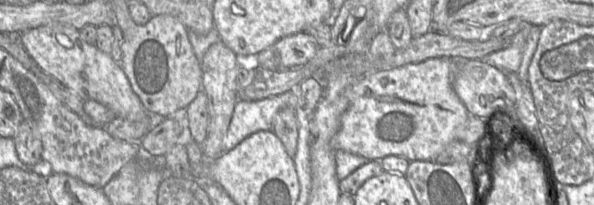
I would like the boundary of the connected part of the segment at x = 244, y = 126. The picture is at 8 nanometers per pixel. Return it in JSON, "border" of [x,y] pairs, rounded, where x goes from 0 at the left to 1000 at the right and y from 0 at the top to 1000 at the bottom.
{"border":[[[488,439],[441,488],[401,488],[375,678],[375,746],[391,732],[412,673],[434,639],[458,639],[465,556],[478,527],[492,527],[498,546],[505,702],[520,688],[525,556],[507,527],[502,449]]]}

